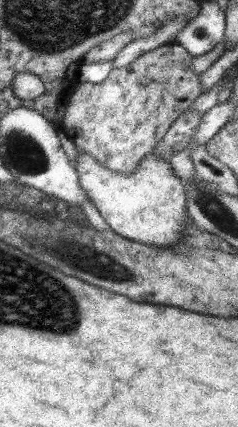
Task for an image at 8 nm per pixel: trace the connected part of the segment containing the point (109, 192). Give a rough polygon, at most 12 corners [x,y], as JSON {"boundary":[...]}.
{"boundary":[[80,150],[79,186],[110,231],[171,247],[185,190],[152,151],[130,173]]}

